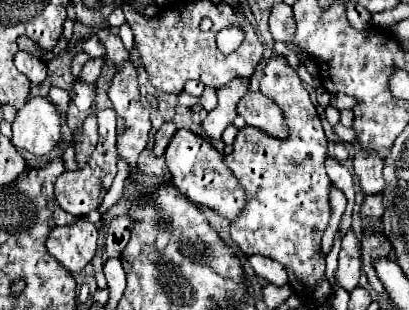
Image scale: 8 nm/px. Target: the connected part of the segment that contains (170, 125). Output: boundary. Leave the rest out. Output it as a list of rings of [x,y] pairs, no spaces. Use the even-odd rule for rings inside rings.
[[[168,120],[168,122],[164,122],[162,124],[162,128],[156,132],[156,146],[154,146],[154,152],[158,154],[158,156],[162,156],[164,152],[166,152],[166,148],[168,148],[168,144],[170,144],[170,140],[172,140],[172,136],[174,136],[174,132],[176,132],[178,128],[176,128],[176,124],[172,122],[172,120]]]

